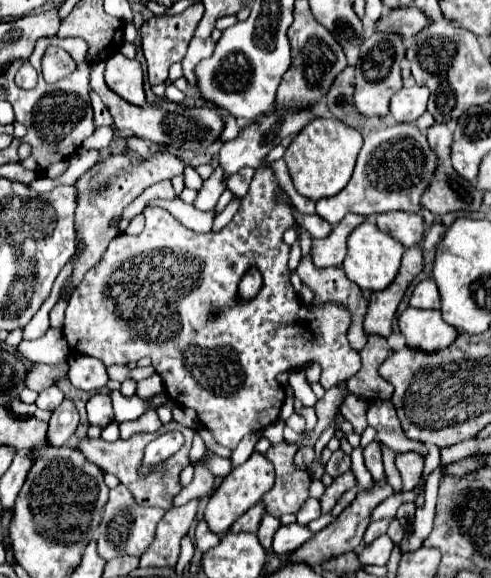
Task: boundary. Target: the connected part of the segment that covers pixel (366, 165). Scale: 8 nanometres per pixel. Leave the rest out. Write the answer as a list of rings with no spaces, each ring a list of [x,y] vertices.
[[[389,123],[373,129],[361,147],[357,165],[347,187],[327,199],[317,201],[317,215],[337,225],[347,213],[373,215],[387,211],[419,213],[421,197],[429,187],[437,169],[437,155],[429,147],[427,137],[415,123]]]

